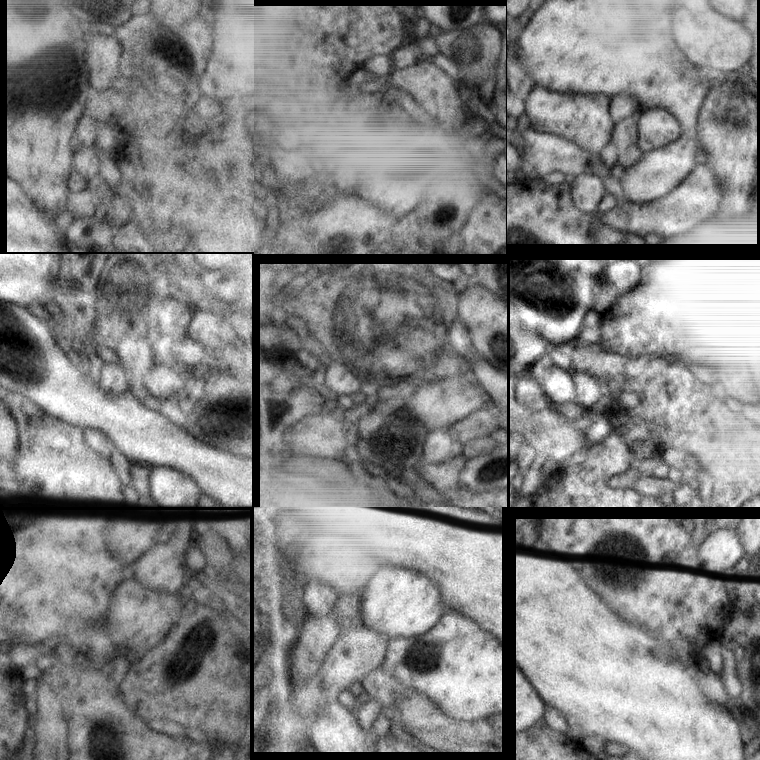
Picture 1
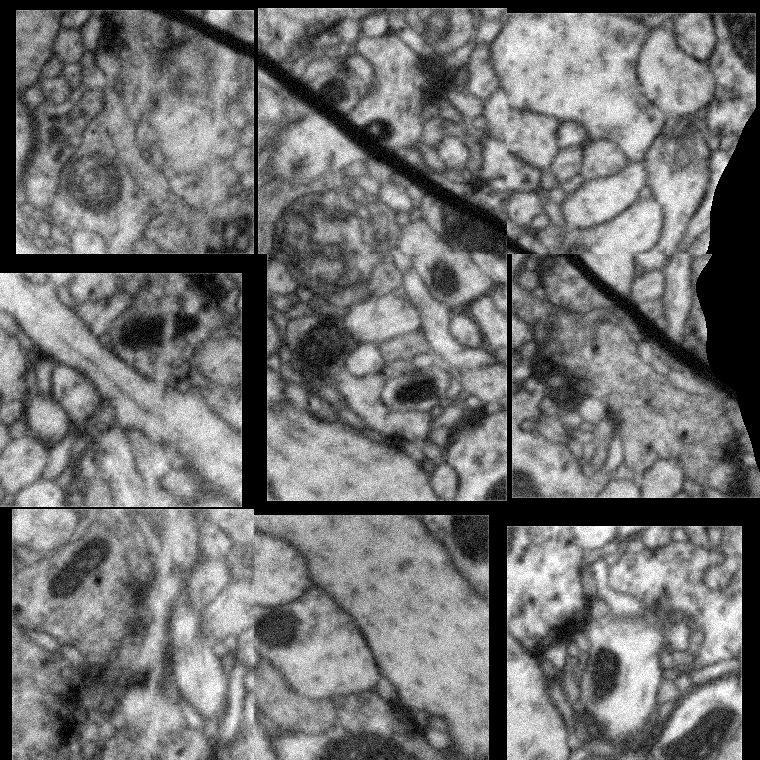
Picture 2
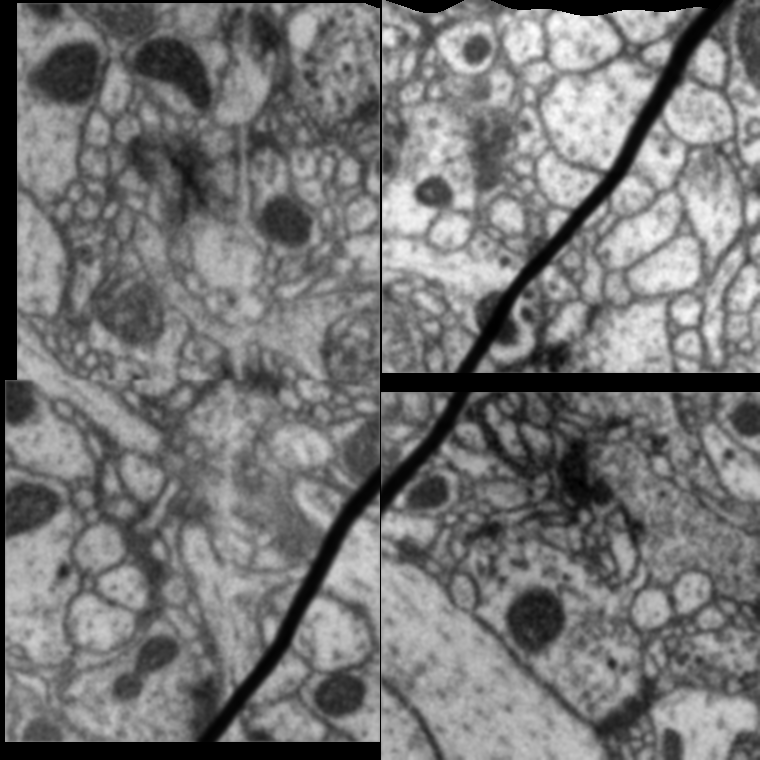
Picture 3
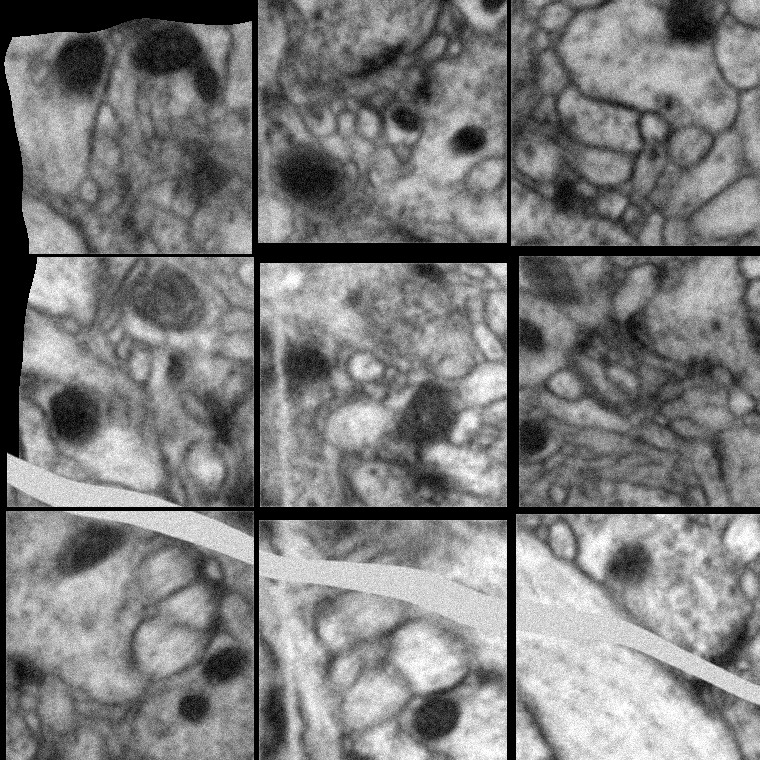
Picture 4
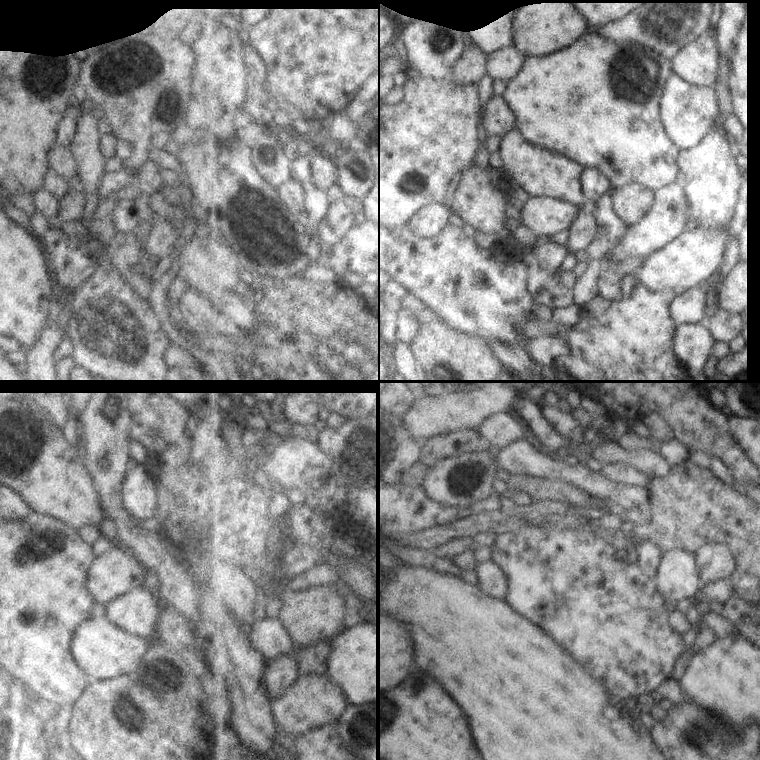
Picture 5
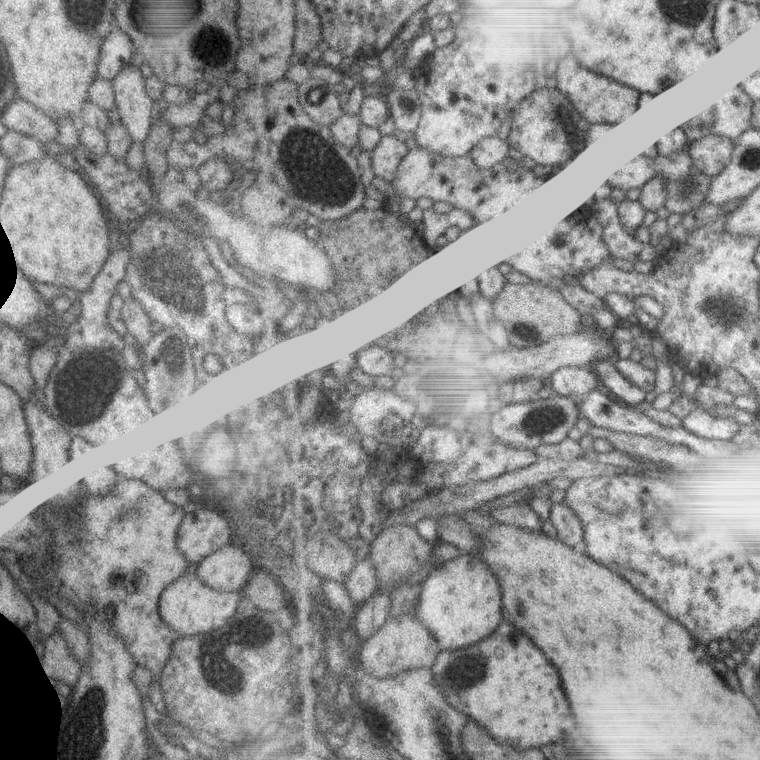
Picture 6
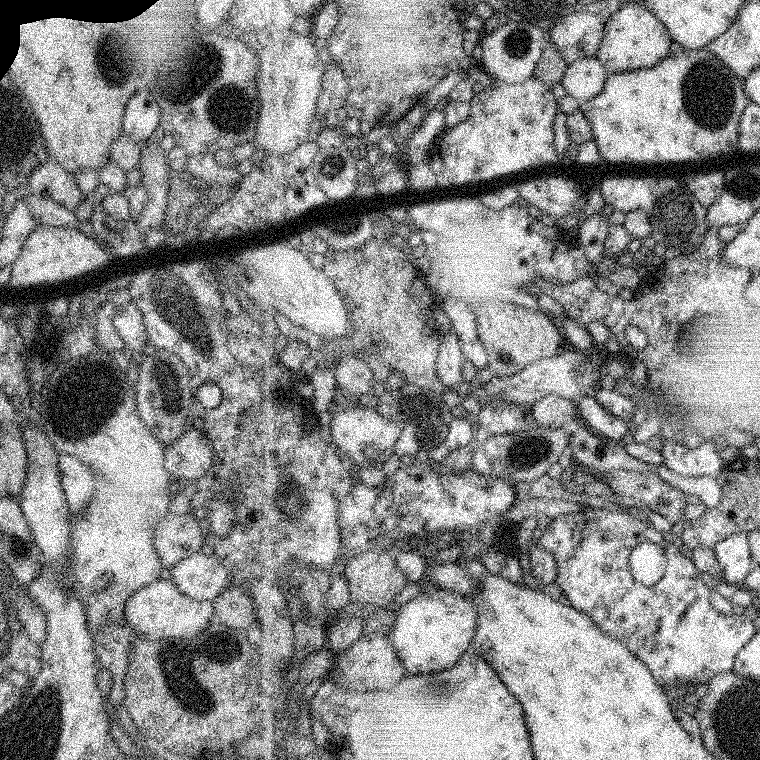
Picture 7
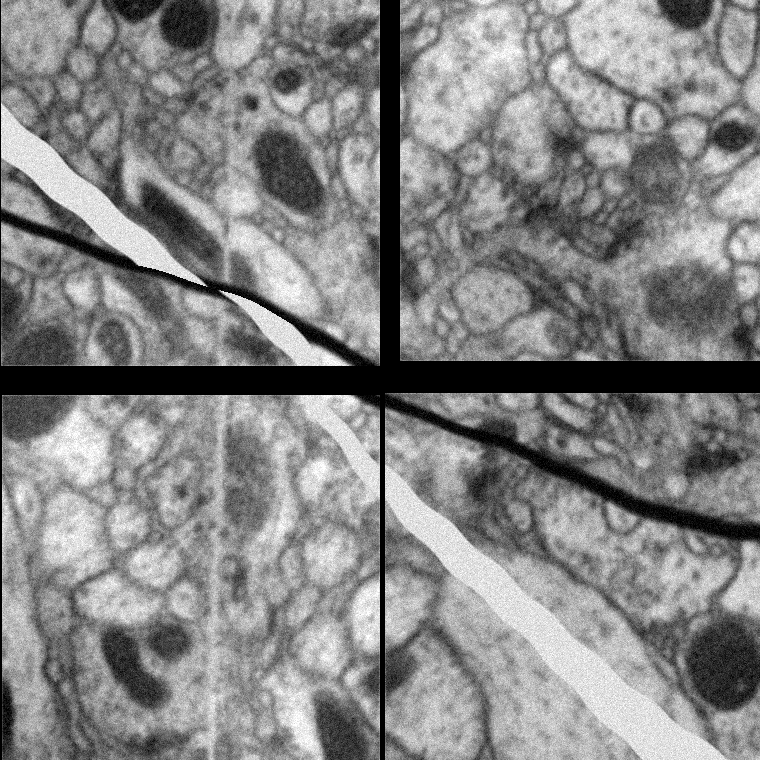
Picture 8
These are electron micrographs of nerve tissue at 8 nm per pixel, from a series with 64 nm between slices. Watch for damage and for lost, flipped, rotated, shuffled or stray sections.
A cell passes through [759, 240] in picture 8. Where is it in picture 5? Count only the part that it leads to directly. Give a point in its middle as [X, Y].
[690, 308]

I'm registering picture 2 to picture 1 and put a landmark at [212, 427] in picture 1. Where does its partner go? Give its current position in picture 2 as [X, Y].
[122, 340]

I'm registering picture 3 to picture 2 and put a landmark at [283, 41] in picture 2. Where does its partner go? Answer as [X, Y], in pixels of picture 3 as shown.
[334, 122]

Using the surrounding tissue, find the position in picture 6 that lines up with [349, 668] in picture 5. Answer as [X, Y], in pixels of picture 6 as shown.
[433, 615]

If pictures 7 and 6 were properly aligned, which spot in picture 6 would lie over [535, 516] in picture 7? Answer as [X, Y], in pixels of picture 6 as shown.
[558, 475]

